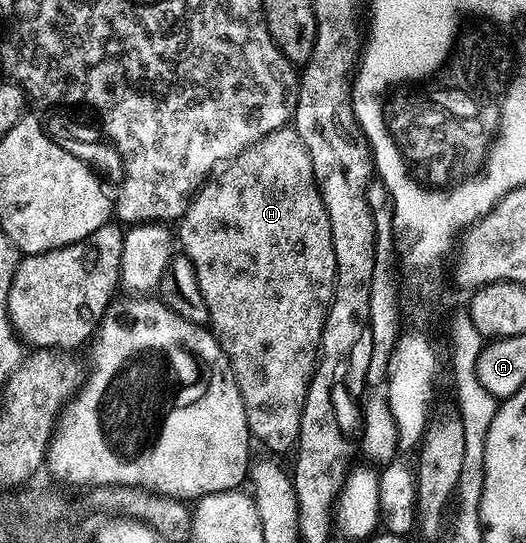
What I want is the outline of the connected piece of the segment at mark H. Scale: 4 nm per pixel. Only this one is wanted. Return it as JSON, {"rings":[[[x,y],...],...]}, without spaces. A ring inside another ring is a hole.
{"rings":[[[288,124],[280,130],[274,130],[265,136],[261,136],[256,142],[249,144],[249,148],[245,148],[236,158],[232,158],[230,162],[226,163],[222,169],[212,173],[211,177],[199,187],[199,191],[195,193],[195,197],[184,210],[182,218],[178,219],[177,242],[182,253],[190,260],[197,272],[197,284],[201,284],[201,296],[205,296],[209,329],[221,344],[221,348],[231,365],[233,376],[237,380],[237,388],[241,392],[245,404],[247,428],[251,431],[252,439],[258,445],[260,442],[261,445],[268,446],[272,450],[268,450],[272,455],[290,455],[299,445],[301,412],[305,408],[307,389],[321,357],[319,341],[323,338],[325,320],[333,300],[335,269],[337,268],[337,260],[333,252],[333,232],[329,228],[329,216],[325,212],[325,204],[319,191],[319,185],[315,183],[315,173],[309,152],[294,125]]]}

